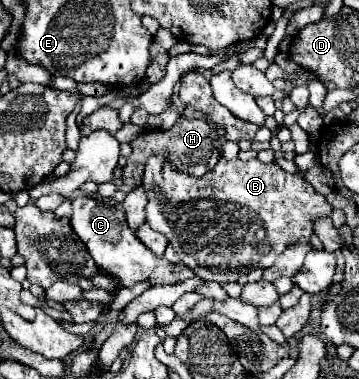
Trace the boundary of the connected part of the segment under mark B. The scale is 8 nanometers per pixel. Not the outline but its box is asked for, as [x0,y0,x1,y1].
[143,156,333,284]

